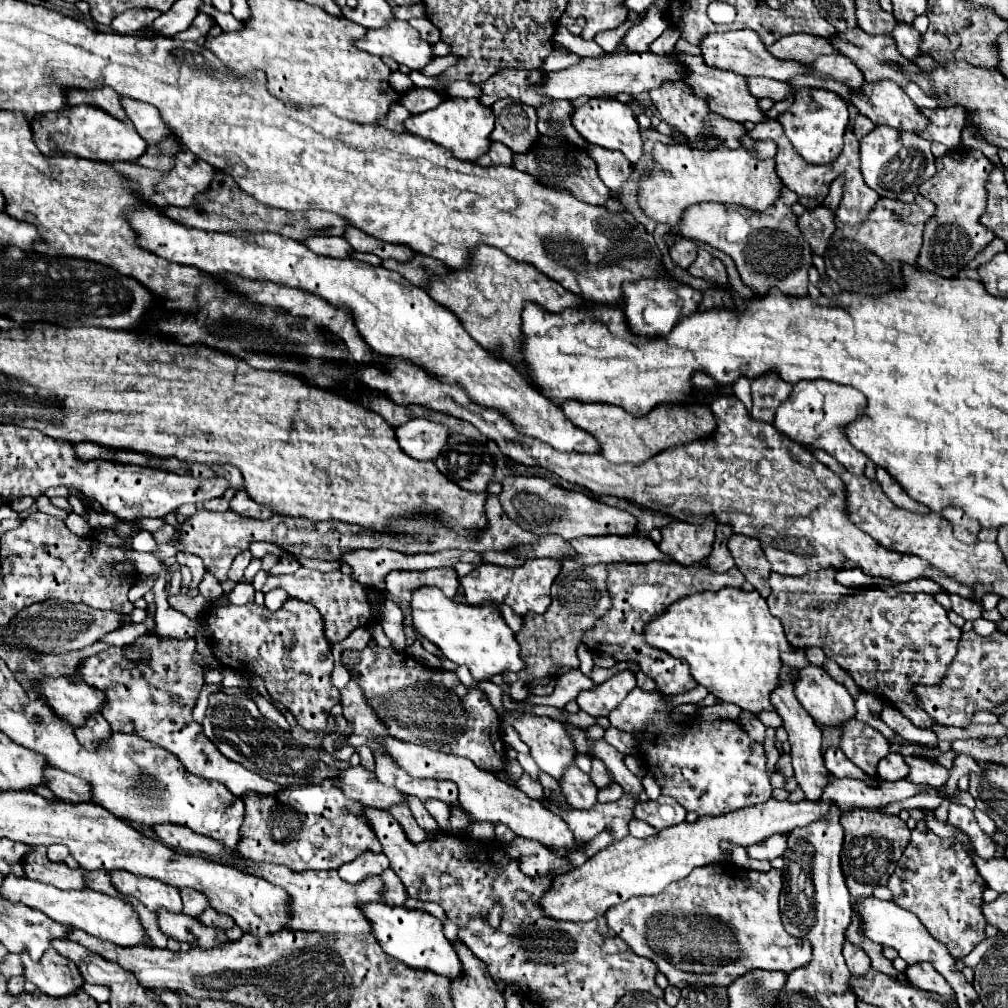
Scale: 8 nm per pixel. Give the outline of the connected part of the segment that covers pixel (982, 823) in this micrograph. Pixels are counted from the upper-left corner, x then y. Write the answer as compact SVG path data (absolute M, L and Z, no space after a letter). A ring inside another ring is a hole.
M975 809L973 813L975 813L975 819L977 819L979 827L981 827L981 829L983 829L983 831L985 831L989 837L993 837L993 831L997 829L997 827L995 827L995 823L993 823L993 821L991 821L991 819L989 819L985 813L981 813L979 809Z

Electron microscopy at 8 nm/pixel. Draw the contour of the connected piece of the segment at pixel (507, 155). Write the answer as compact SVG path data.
M491 143L489 151L477 159L477 165L491 167L491 165L509 165L513 151L507 149L503 143Z

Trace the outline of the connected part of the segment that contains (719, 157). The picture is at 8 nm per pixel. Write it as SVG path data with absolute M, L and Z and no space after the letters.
M655 143L653 149L655 165L647 167L647 175L639 183L639 207L643 213L659 223L677 225L683 211L689 205L715 201L723 205L741 205L755 211L765 211L771 201L779 197L783 187L781 179L775 175L773 159L757 161L739 149L691 149L689 145L661 145Z

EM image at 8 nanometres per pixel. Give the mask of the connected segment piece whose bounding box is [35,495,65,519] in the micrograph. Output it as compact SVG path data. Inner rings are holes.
M41 495L39 499L35 499L35 505L37 505L37 509L39 509L41 513L47 513L47 515L51 515L51 517L55 517L55 519L65 519L65 511L59 509L59 507L55 507L55 505L49 501L49 497L45 497L45 495Z

